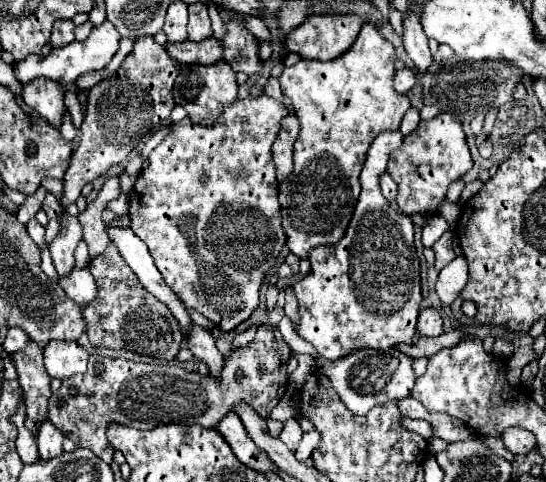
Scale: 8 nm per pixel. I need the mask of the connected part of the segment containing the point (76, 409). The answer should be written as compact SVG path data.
M261 324L257 328L255 340L247 346L231 352L225 358L223 370L217 378L201 376L197 372L183 370L179 366L153 366L153 364L137 364L131 360L113 360L105 356L91 356L89 358L89 370L85 374L75 374L75 378L67 378L67 382L61 384L59 392L55 392L49 400L49 422L59 428L65 438L71 438L77 446L89 448L99 458L103 458L107 464L113 462L115 448L107 440L107 426L111 422L121 426L131 426L139 430L149 430L159 424L201 424L203 428L217 428L217 424L223 420L225 414L233 412L237 402L249 404L263 420L269 420L271 410L279 404L287 390L287 364L289 364L291 348L283 340L277 326Z

